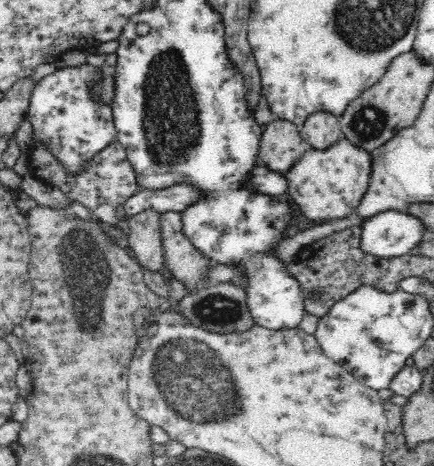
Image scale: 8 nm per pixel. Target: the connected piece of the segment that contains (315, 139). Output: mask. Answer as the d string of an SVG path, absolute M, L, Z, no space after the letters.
M325 111L309 114L299 129L303 140L316 149L331 146L336 140L344 137L338 117Z

